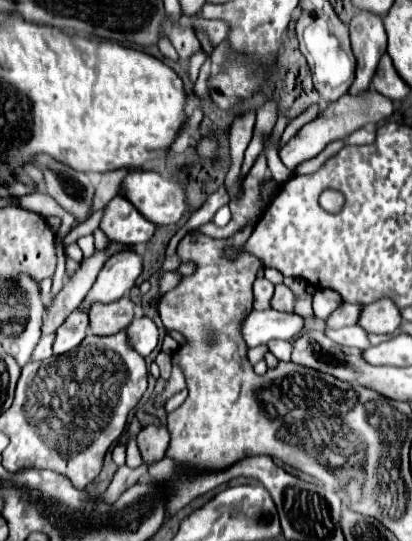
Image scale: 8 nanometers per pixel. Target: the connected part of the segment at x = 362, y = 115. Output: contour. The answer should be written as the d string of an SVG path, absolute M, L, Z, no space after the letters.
M367 89L361 97L353 97L353 95L345 93L345 97L341 97L341 101L329 103L327 109L323 109L315 121L307 123L287 145L283 145L279 151L279 157L285 163L285 167L289 167L293 171L301 161L313 159L317 153L321 153L327 143L331 143L335 139L345 139L347 135L361 129L363 125L379 123L379 121L387 119L391 113L393 113L393 101L387 101L387 97L381 97L381 93L377 93L375 89Z

